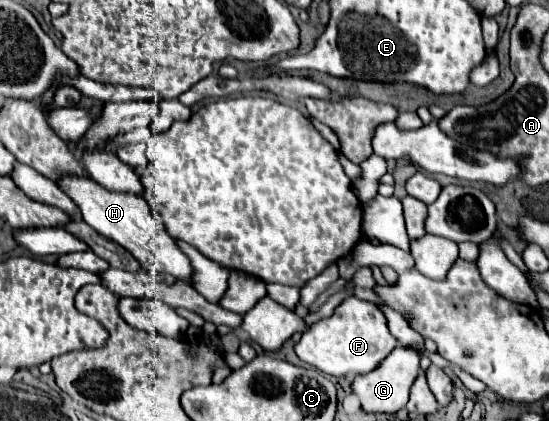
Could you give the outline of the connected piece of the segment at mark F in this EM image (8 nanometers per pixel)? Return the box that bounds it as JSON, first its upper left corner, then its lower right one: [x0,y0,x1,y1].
[294,296,398,376]

